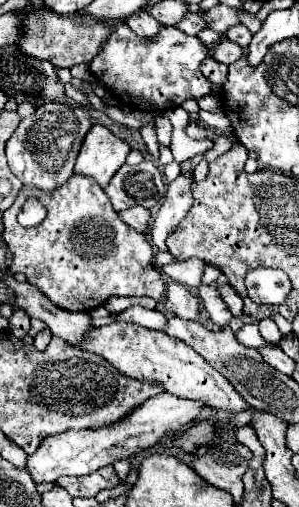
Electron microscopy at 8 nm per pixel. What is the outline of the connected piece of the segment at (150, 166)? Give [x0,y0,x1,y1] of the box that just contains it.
[105,159,167,213]

